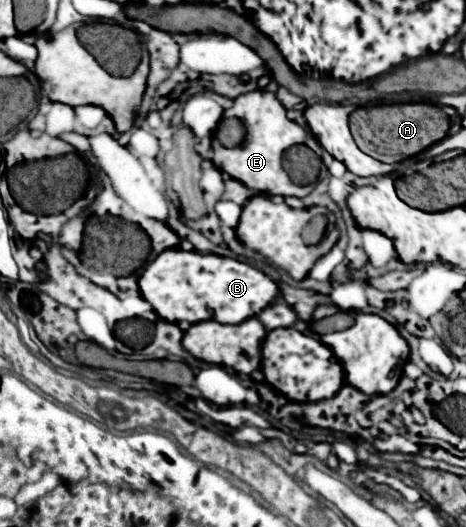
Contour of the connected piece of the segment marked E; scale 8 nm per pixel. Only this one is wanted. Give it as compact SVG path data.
M250 91L244 95L238 95L234 99L234 105L224 111L224 117L238 117L244 121L248 129L248 137L244 145L238 145L234 149L222 147L217 139L212 141L212 163L228 173L232 179L240 181L248 189L270 193L270 195L280 195L280 197L306 197L310 189L302 189L300 185L294 185L286 171L282 169L282 153L292 147L292 145L310 145L314 151L324 151L318 141L312 137L310 131L300 127L298 123L290 121L286 117L286 109L282 103L276 99L274 93L270 91Z

